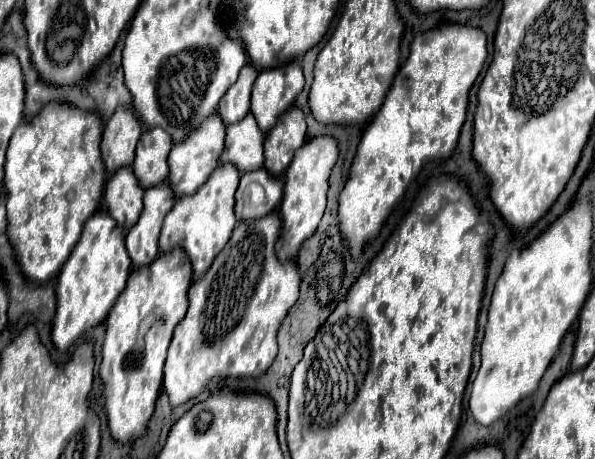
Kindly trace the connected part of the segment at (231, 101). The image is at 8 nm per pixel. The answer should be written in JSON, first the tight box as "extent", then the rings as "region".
{"extent":[218,65,258,125],"region":[[[252,65],[242,67],[238,81],[228,89],[218,107],[218,115],[224,125],[232,125],[234,121],[242,121],[242,117],[246,117],[246,113],[250,111],[250,91],[256,77],[258,71]]]}

